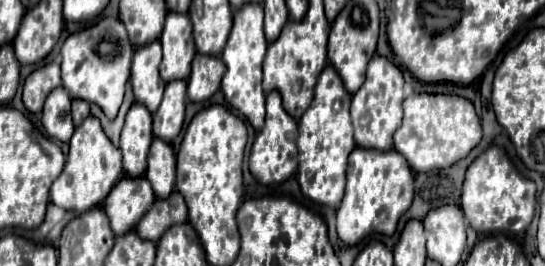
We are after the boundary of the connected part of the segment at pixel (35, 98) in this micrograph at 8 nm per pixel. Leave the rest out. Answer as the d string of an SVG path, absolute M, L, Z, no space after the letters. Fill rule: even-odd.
M49 62L33 70L33 74L29 74L23 86L25 108L29 112L39 112L43 108L43 98L47 98L47 94L59 84L61 84L61 70L57 62Z

